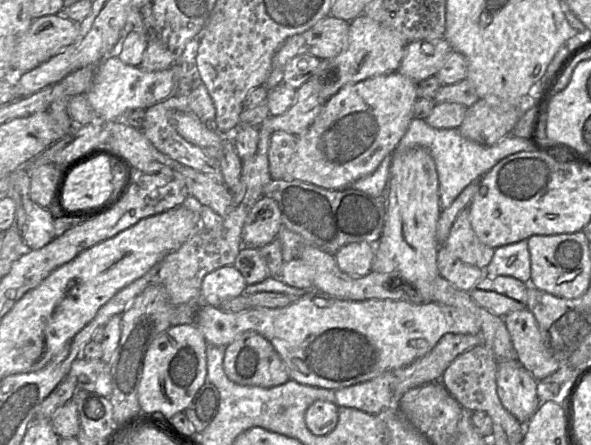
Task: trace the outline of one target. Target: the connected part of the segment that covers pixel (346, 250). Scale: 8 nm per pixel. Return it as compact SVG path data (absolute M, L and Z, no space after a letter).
M354 242L342 247L335 255L338 268L351 277L363 277L372 270L375 245Z

